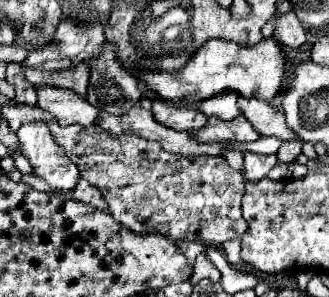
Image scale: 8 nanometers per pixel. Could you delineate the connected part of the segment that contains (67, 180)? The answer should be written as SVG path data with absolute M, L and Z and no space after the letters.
M33 122L33 124L25 124L19 128L17 132L19 136L19 148L21 148L21 154L29 160L31 168L33 168L33 174L43 178L49 186L51 186L51 192L55 194L65 194L65 192L73 192L75 186L77 186L77 180L79 180L79 170L77 166L65 156L63 148L59 148L47 128L47 124L43 122Z

